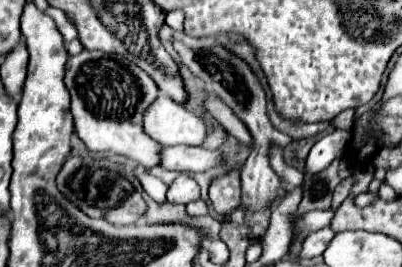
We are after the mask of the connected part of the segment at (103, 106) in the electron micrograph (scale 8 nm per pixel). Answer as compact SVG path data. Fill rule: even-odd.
M83 50L69 58L65 84L71 94L75 132L89 150L127 156L147 170L159 166L163 146L143 130L143 114L159 92L149 74L121 54Z

